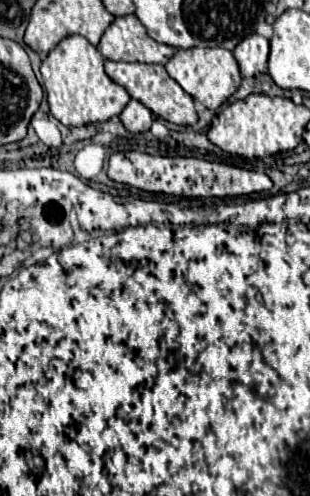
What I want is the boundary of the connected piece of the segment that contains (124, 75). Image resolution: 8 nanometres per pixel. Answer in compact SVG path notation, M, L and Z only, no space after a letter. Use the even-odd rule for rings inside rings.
M106 61L106 75L122 85L132 99L146 105L156 117L162 117L176 125L194 125L198 121L194 99L166 73L164 65L148 65L148 63L122 63L122 61Z

